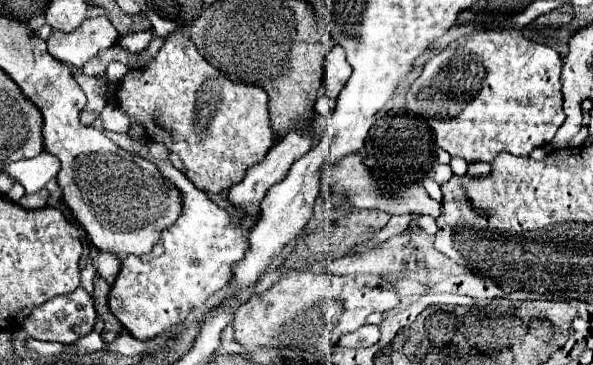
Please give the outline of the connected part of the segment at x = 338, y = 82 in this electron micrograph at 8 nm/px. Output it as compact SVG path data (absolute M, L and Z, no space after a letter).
M335 45L331 53L325 59L325 77L323 77L323 93L331 99L339 97L339 91L345 87L347 79L351 77L351 65L345 59L345 49L341 45Z

